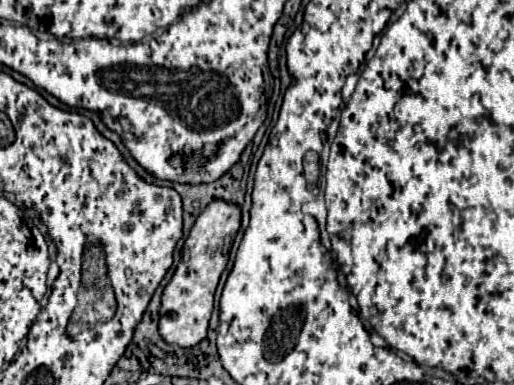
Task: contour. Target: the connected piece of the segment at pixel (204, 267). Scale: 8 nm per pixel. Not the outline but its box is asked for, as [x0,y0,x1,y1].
[159,201,241,347]

